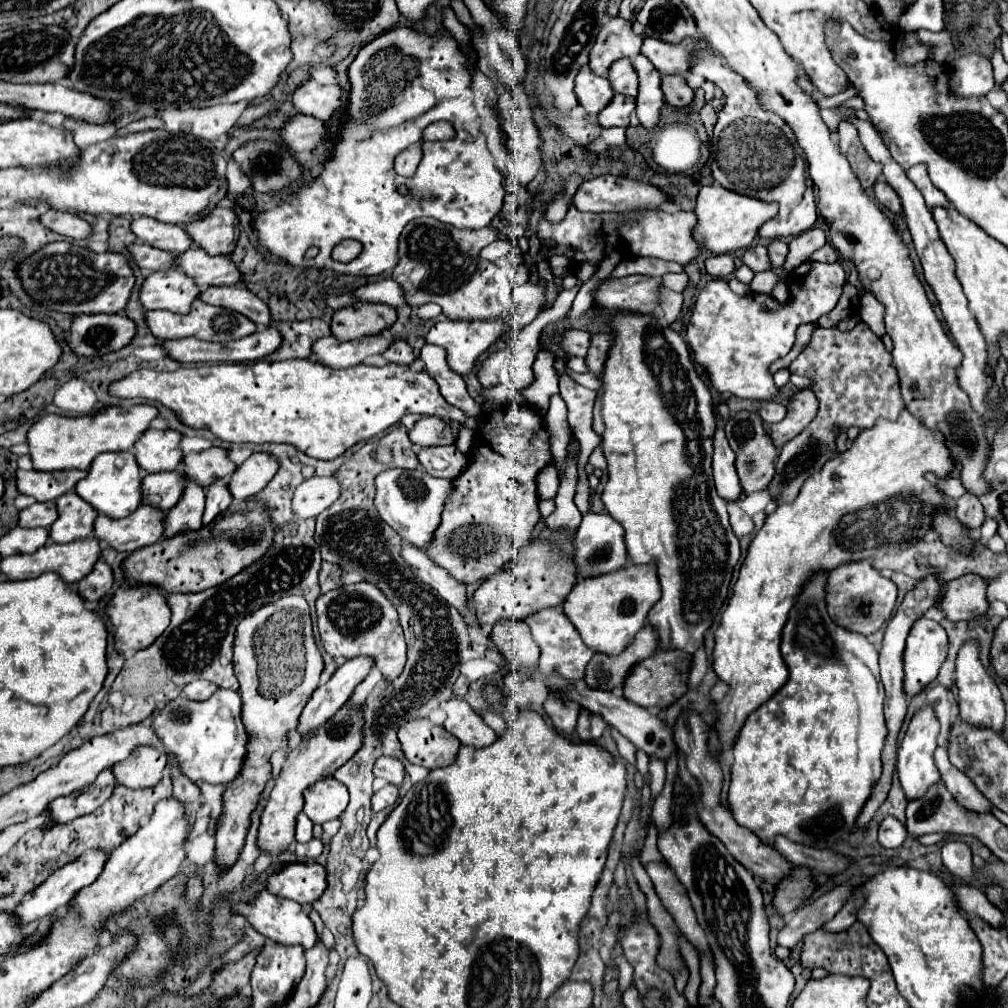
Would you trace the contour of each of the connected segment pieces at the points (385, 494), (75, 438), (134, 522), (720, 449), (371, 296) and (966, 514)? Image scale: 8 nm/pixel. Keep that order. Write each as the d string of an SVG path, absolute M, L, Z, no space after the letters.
M389 468L377 474L375 478L375 508L379 516L403 538L409 540L409 544L425 550L433 538L435 528L441 522L441 510L445 504L445 498L449 496L451 480L445 478L433 478L421 468L405 470L405 468Z
M139 404L129 408L103 408L87 416L57 416L47 414L39 418L27 432L29 456L35 470L87 470L93 458L101 452L121 452L129 450L133 442L149 428L149 422L157 416L155 406Z
M141 504L133 514L119 520L99 514L93 526L95 538L105 540L117 552L133 552L161 540L163 518L165 512L147 504Z
M717 428L717 432L715 432L713 476L715 476L717 492L725 502L739 500L741 484L739 484L739 476L735 472L735 456L733 456L733 450L729 448L723 428Z
M387 278L387 280L377 282L377 284L361 286L361 288L357 288L353 292L353 298L357 302L387 302L393 308L409 306L409 302L405 300L405 294L403 294L401 286L393 278Z
M963 494L957 500L955 516L961 518L961 522L967 524L971 530L977 530L983 524L983 520L985 520L985 512L983 512L981 502L975 496L969 496L969 494Z

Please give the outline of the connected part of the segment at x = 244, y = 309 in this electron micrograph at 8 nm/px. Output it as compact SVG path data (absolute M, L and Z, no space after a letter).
M213 286L213 288L205 288L199 294L199 298L203 302L207 302L207 304L223 306L223 308L241 312L243 316L247 316L255 324L263 324L263 326L271 324L271 314L269 314L267 304L261 302L247 288L239 288L239 286Z

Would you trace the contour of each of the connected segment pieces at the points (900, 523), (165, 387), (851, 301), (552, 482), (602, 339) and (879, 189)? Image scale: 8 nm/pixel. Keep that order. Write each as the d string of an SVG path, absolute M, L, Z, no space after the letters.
M903 410L901 416L899 416L895 422L883 420L883 418L881 418L881 420L877 420L877 424L875 424L873 428L861 430L861 434L855 438L853 446L851 446L849 450L837 454L835 458L831 458L829 464L825 464L817 474L813 474L813 476L803 484L799 496L797 496L791 504L781 504L773 514L767 516L763 528L755 534L755 538L753 538L753 542L751 542L751 546L749 546L749 554L747 554L747 558L745 558L745 562L743 562L743 566L741 566L741 572L739 572L737 584L735 584L735 588L733 588L733 596L731 596L731 600L729 600L729 606L727 606L727 610L723 612L723 618L721 618L719 628L715 630L713 668L715 668L717 676L719 676L723 682L727 682L727 684L731 686L729 692L727 692L727 696L725 696L721 702L715 704L715 708L717 708L717 712L719 712L719 720L717 720L717 740L719 740L719 748L723 748L723 742L725 742L725 740L735 740L735 738L737 738L737 732L741 730L741 726L743 726L745 718L749 716L749 712L757 710L763 702L767 702L767 700L773 696L773 692L777 692L777 690L787 682L789 670L787 670L787 664L785 664L785 660L783 660L783 656L781 656L781 650L779 650L779 646L781 646L781 630L783 630L783 626L785 626L785 622L787 622L787 618L789 618L789 612L791 612L791 608L793 608L793 604L795 604L795 598L797 598L797 594L801 592L803 584L805 584L815 572L821 572L821 570L827 570L827 572L829 572L829 570L837 568L839 564L845 564L845 562L851 562L851 560L873 558L873 556L877 556L877 550L881 550L883 544L885 544L885 546L891 544L891 546L907 548L907 546L919 542L921 536L925 536L925 534L931 530L931 518L933 518L935 510L937 510L939 506L945 506L943 494L937 490L935 484L927 482L927 480L923 478L923 474L925 474L925 472L933 472L933 474L945 478L945 476L949 476L949 472L953 470L953 466L955 466L955 464L953 464L953 456L949 454L949 450L947 450L947 446L945 446L945 440L943 440L943 436L941 436L941 432L933 432L933 430L925 428L917 418L913 418L913 416L909 414L909 410Z
M259 360L259 362L241 362L241 364L213 364L213 366L199 366L199 368L179 368L175 372L155 372L155 370L135 370L131 374L127 374L125 378L121 380L115 380L109 384L107 392L111 396L117 396L117 398L145 398L145 400L157 400L161 402L163 406L167 406L169 410L173 410L179 418L181 424L189 426L189 428L209 428L219 440L223 442L237 442L237 444L265 444L265 442L277 442L277 444L293 444L297 450L305 452L307 456L313 456L313 458L321 458L321 460L333 460L337 456L341 456L347 448L351 448L353 444L357 442L363 442L363 440L369 440L377 434L381 434L383 430L387 430L389 426L397 424L401 420L401 416L405 412L415 412L415 414L429 414L429 416L439 416L439 418L445 418L445 420L457 421L467 426L475 432L477 426L479 426L479 416L468 417L459 408L453 408L439 392L437 388L437 382L425 372L413 372L409 366L399 366L399 364L385 364L381 368L377 366L363 366L363 364L357 364L353 368L343 368L343 370L333 370L333 368L327 368L323 364L317 364L313 360L283 360L283 362L267 362L267 360Z
M845 284L837 306L829 314L825 314L817 324L821 328L833 328L833 326L837 326L839 320L855 314L857 310L859 310L859 290L853 284Z
M553 464L545 466L541 470L541 474L537 476L537 490L539 490L539 498L555 498L557 488L559 488L559 472Z
M593 334L591 336L591 344L589 344L589 350L585 356L585 364L595 376L599 376L603 372L603 364L605 364L609 346L611 346L609 334Z
M877 180L875 186L873 186L873 192L875 192L875 198L877 198L885 208L889 208L889 210L895 212L895 214L901 212L901 202L899 202L895 190L893 190L885 180Z

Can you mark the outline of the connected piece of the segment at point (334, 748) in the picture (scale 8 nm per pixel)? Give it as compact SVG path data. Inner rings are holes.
M341 708L331 720L327 720L327 724L307 734L301 740L301 744L287 754L279 776L273 780L273 788L269 792L265 810L261 814L261 824L257 834L257 846L261 852L279 856L295 842L297 814L303 810L303 790L323 778L333 776L333 772L361 748L361 740L363 740L361 728L363 728L361 710Z

